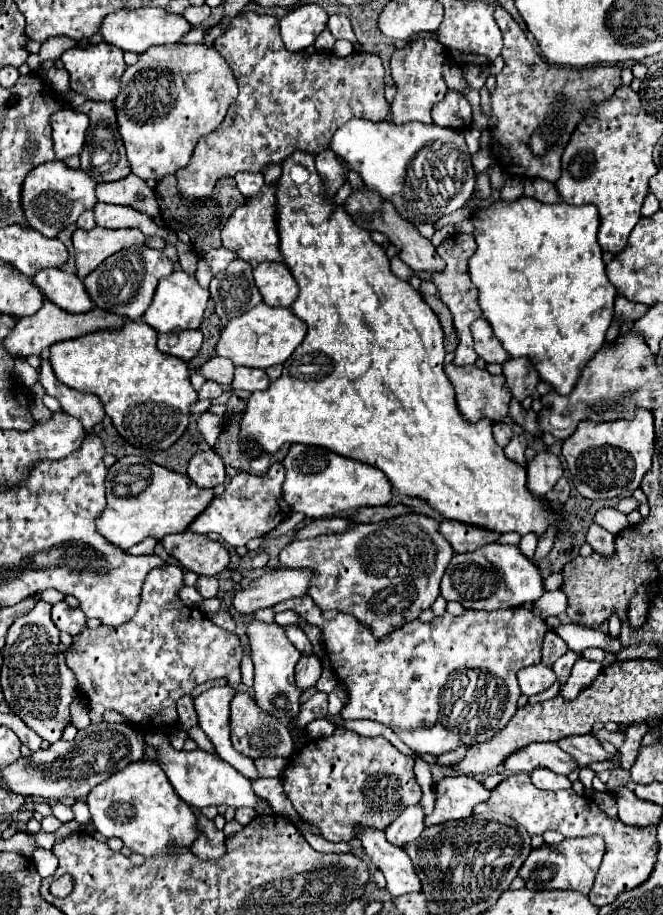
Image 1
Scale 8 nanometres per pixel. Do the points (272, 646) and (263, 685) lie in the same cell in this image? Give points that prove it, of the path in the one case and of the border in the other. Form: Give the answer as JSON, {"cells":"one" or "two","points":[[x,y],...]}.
{"cells":"one","points":[[266,671]]}

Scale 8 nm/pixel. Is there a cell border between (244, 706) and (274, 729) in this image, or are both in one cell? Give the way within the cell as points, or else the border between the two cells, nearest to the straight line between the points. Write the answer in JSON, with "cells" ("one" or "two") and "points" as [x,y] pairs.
{"cells":"one","points":[[270,729]]}

